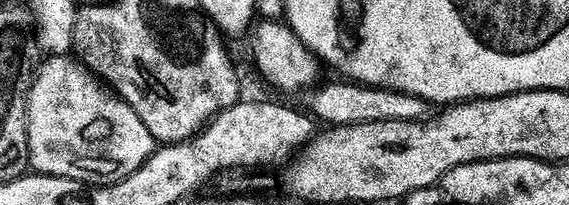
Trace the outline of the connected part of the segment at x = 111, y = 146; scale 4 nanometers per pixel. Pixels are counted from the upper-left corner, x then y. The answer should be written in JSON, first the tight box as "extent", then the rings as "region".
{"extent":[29,55,155,186],"region":[[[50,55],[36,73],[29,92],[32,171],[62,180],[97,184],[93,186],[112,186],[142,171],[152,156],[154,159],[155,141],[127,101],[102,83],[80,59],[71,59],[68,55]]]}

